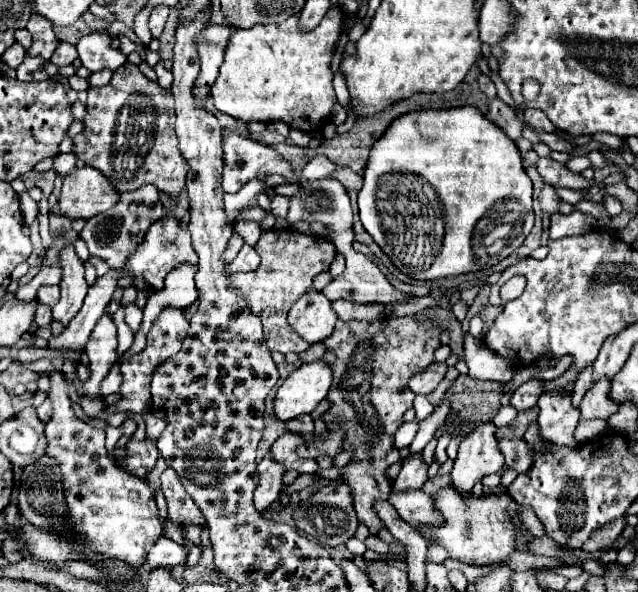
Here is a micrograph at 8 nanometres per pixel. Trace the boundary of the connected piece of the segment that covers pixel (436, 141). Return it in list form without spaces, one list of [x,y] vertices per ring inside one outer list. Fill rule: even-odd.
[[[476,107],[416,111],[392,121],[370,151],[364,167],[364,187],[358,193],[358,207],[364,229],[388,255],[392,265],[418,281],[488,269],[512,255],[534,225],[532,181],[522,167],[522,157],[514,141],[496,129]],[[430,191],[436,193],[434,201],[428,199]],[[504,201],[518,203],[512,217],[508,219],[510,211],[502,211],[498,219],[492,219],[494,209]]]

